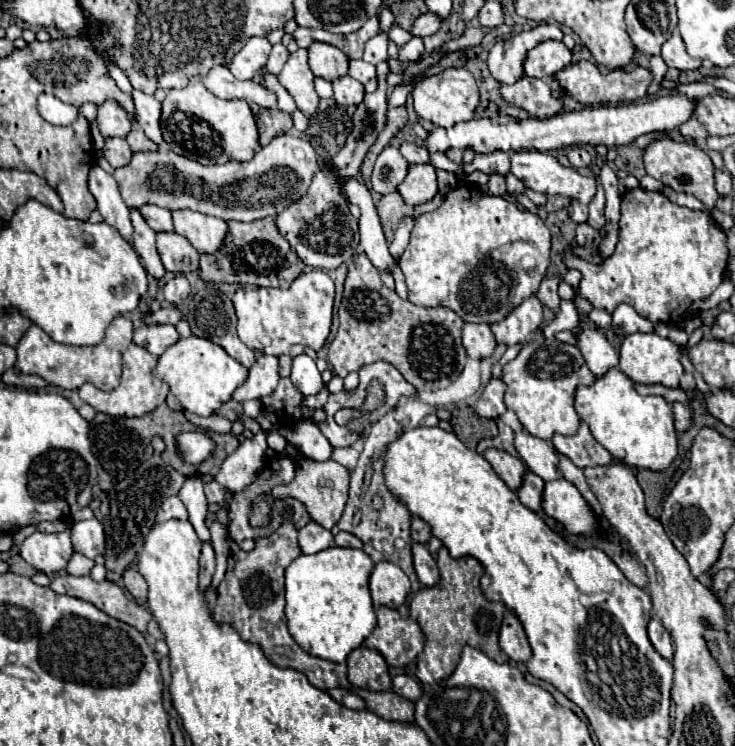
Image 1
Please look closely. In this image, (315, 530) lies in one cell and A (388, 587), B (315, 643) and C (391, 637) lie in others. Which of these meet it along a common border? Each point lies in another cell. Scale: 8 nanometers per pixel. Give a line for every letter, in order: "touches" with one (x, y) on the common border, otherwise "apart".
A: apart
B: touches (319, 550)
C: apart

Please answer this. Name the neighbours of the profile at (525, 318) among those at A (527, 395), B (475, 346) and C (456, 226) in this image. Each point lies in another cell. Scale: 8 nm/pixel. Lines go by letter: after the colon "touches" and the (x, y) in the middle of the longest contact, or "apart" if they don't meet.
A: touches (532, 339)
B: touches (493, 334)
C: touches (512, 309)

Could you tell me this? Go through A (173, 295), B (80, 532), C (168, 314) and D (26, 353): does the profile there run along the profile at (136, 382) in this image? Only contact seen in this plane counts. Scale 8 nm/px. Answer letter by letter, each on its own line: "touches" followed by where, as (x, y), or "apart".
A: apart
B: apart
C: apart
D: touches (120, 375)

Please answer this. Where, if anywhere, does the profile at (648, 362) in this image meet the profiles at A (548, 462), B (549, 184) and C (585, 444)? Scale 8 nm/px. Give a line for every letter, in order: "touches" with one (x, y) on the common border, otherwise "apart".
A: apart
B: apart
C: apart

